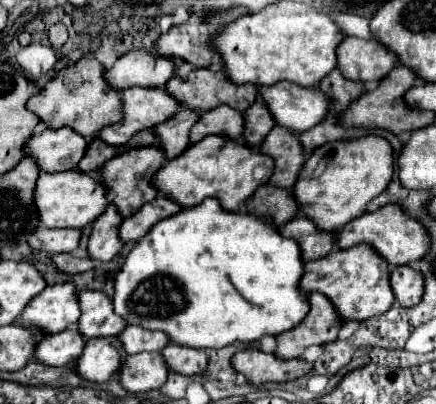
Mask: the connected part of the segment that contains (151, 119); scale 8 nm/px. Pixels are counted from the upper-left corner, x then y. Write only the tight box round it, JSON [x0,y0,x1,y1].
[97,88,179,146]

